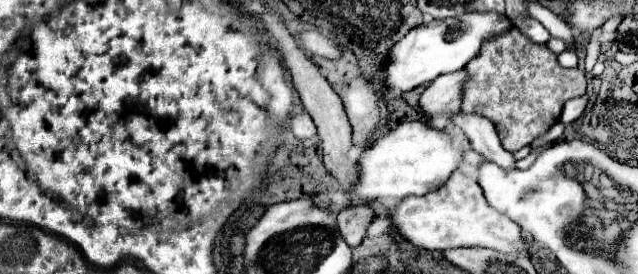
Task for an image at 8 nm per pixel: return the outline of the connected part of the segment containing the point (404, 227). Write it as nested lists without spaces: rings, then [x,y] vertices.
[[[460,169],[440,189],[422,197],[410,195],[392,207],[388,215],[394,231],[418,249],[446,251],[454,247],[490,247],[502,253],[528,251],[520,227],[504,213],[490,207],[484,201],[480,185],[472,177],[466,177]]]

